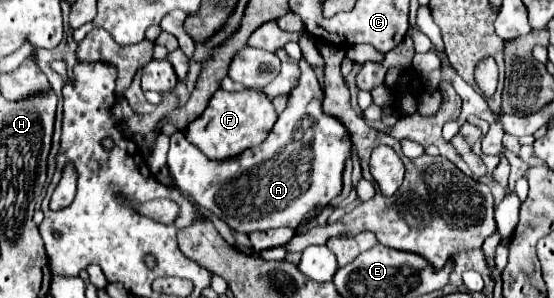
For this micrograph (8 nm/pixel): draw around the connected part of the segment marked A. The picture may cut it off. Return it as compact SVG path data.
M304 59L300 61L300 81L290 91L286 109L278 115L278 121L268 135L264 143L258 147L242 151L238 157L230 157L226 161L212 161L208 159L198 147L190 145L190 141L180 133L170 135L170 151L168 151L168 167L172 177L176 179L176 185L198 205L220 217L230 229L242 231L242 233L254 233L254 231L268 231L276 227L290 227L296 229L302 217L320 203L320 197L334 197L342 191L342 173L346 159L352 153L352 141L348 135L348 129L344 123L328 115L322 109L324 91L314 72L314 69Z

